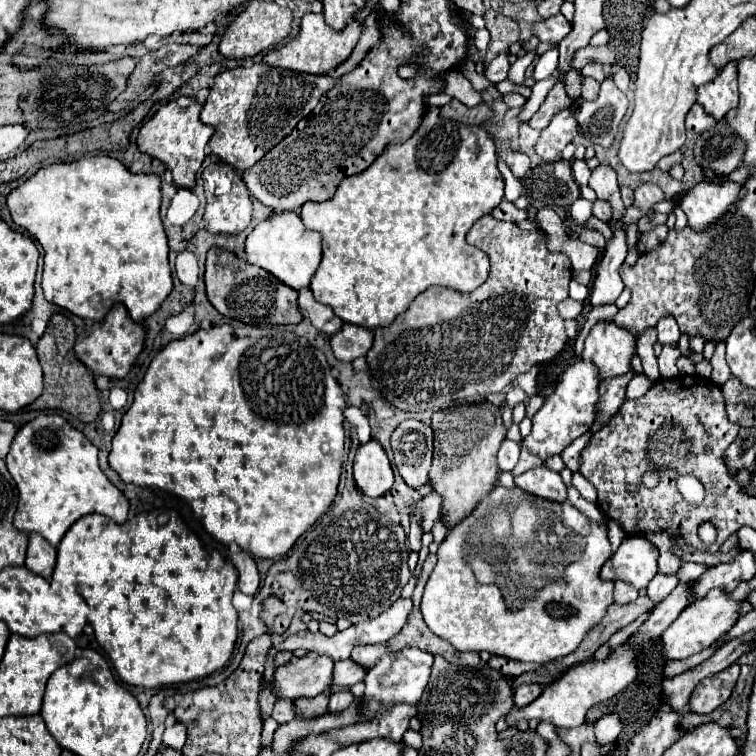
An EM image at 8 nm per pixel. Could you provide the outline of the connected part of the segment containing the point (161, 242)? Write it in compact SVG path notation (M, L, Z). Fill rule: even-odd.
M110 156L50 164L8 196L8 208L14 224L26 228L44 250L46 300L74 316L102 320L112 304L122 302L132 320L140 322L154 314L172 292L156 174L132 174ZM94 294L102 298L100 310L90 304Z

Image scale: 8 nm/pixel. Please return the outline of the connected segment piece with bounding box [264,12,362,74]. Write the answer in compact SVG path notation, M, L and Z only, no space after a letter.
M306 13L300 22L300 32L290 38L286 44L276 46L264 54L264 62L272 66L282 66L296 72L308 72L308 74L324 74L330 68L336 68L340 62L344 62L352 48L356 46L362 32L362 22L352 20L342 32L334 32L330 26L326 26L323 14Z

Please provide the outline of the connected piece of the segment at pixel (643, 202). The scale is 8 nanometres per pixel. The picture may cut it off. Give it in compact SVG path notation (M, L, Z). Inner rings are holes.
M644 182L644 184L640 184L640 186L636 188L636 192L634 192L634 204L640 206L646 214L652 210L652 204L656 204L656 202L660 202L660 200L664 200L664 192L662 192L662 188L660 188L658 184L654 184L654 182Z

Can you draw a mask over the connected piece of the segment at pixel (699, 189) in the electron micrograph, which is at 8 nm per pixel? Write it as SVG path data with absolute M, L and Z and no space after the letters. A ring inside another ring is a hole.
M708 178L696 182L680 200L680 208L688 216L688 226L694 230L712 226L738 200L738 192L738 182L712 182Z

